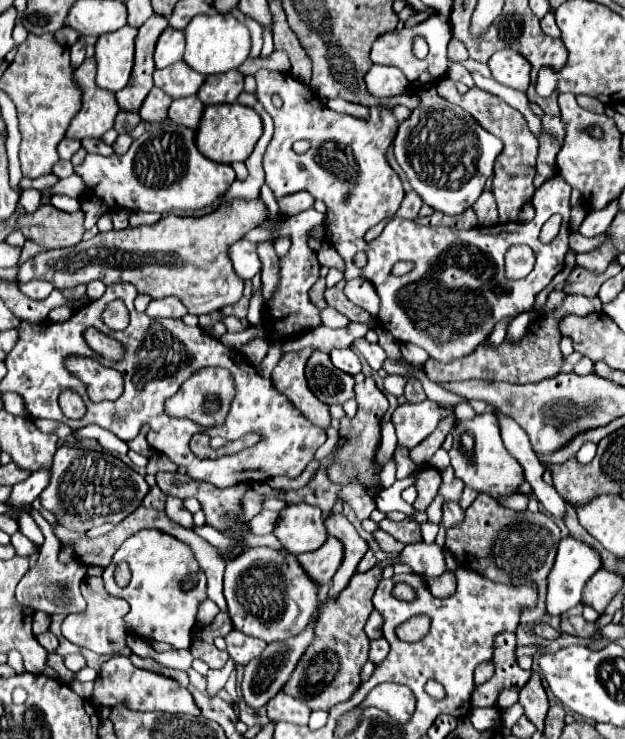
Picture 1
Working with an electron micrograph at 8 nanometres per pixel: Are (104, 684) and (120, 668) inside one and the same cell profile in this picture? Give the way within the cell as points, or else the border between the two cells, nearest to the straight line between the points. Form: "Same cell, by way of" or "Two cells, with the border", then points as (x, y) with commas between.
Same cell, by way of (107, 685)

